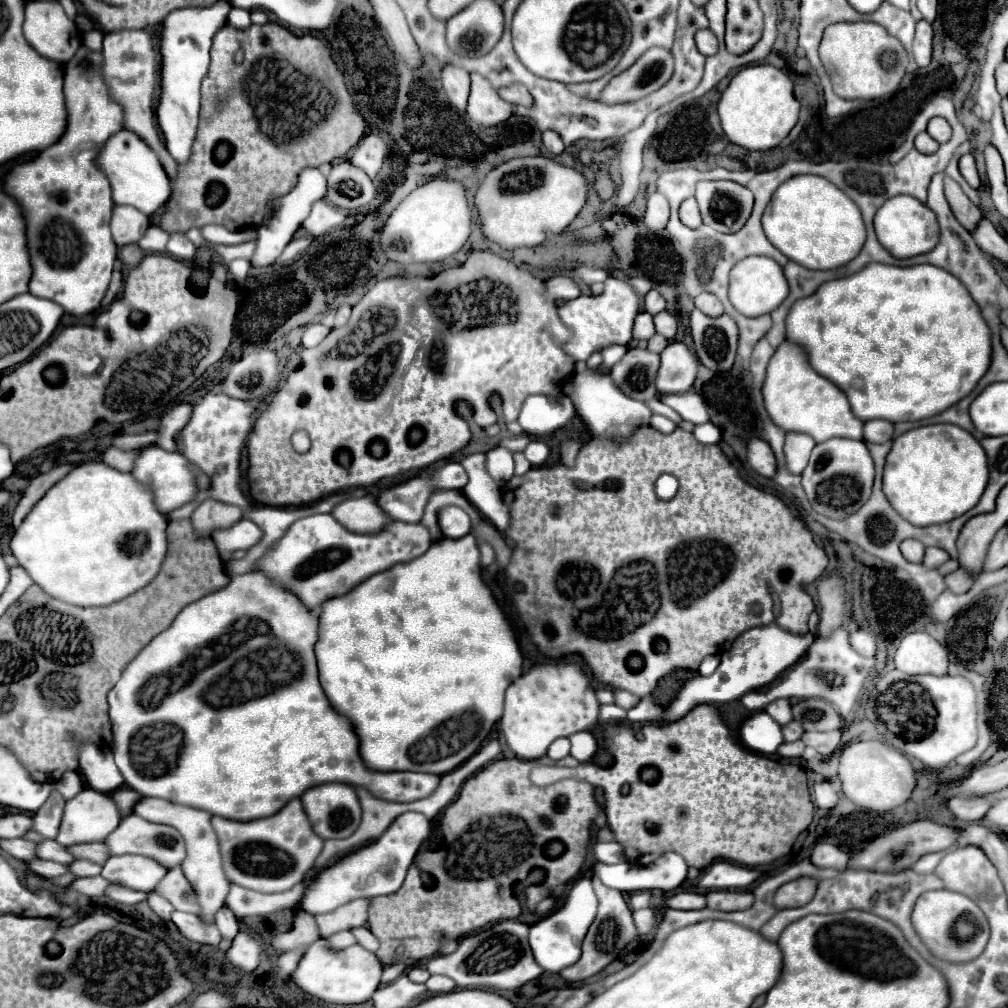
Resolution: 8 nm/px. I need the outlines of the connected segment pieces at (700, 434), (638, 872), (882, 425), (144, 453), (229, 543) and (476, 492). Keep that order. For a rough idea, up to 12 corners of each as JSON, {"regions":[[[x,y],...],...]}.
{"regions":[[[712,422],[696,424],[694,438],[702,444],[718,444],[720,428]],[[666,852],[648,866],[598,864],[600,880],[620,892],[674,890],[686,862]],[[884,420],[864,424],[864,442],[884,444],[894,424]],[[140,450],[132,476],[150,486],[162,514],[196,496],[178,452]],[[240,520],[228,530],[216,530],[222,560],[234,550],[248,550],[262,532],[250,520]],[[484,454],[466,456],[462,492],[486,520],[504,530],[510,520]]]}

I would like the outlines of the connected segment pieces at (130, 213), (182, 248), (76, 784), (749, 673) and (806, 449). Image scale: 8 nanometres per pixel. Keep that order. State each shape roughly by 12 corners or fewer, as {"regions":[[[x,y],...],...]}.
{"regions":[[[114,206],[110,230],[118,246],[138,242],[150,218]],[[172,234],[166,248],[174,258],[192,262],[196,246],[184,234]],[[66,772],[58,782],[58,792],[70,800],[82,790],[82,776]],[[750,628],[712,676],[696,676],[666,708],[676,722],[698,704],[732,702],[770,684],[812,634]],[[786,434],[784,456],[790,474],[800,474],[814,448],[804,434]]]}

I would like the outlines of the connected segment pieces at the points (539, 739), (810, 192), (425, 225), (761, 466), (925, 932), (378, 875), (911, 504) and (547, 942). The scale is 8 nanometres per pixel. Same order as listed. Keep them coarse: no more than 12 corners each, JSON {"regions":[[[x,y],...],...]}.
{"regions":[[[574,664],[506,690],[500,730],[524,760],[590,730],[600,702]],[[822,176],[772,194],[762,228],[792,262],[830,270],[866,240],[856,204]],[[460,182],[412,190],[380,230],[398,264],[442,262],[470,236]],[[750,438],[748,466],[760,476],[772,478],[776,460],[770,446]],[[924,892],[912,926],[940,960],[976,960],[988,942],[964,894]],[[426,816],[392,822],[372,844],[316,874],[300,908],[332,912],[396,892]],[[954,424],[894,440],[882,492],[914,526],[976,506],[988,458]],[[590,878],[576,880],[530,926],[534,960],[560,972],[580,958],[598,906]]]}

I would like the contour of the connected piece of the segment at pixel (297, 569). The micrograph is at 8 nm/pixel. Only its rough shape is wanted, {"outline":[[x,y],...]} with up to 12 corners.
{"outline":[[296,520],[256,560],[308,610],[422,556],[422,524]]}

